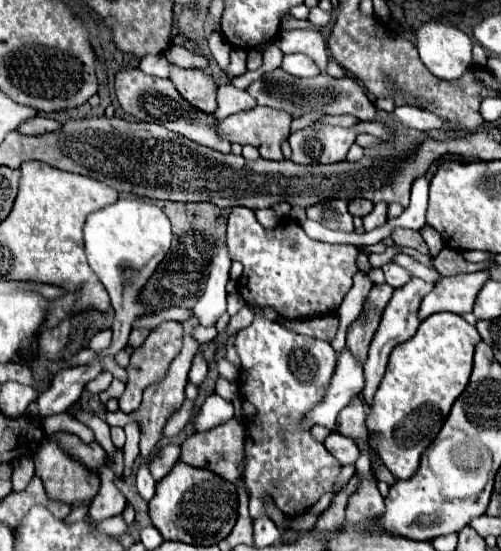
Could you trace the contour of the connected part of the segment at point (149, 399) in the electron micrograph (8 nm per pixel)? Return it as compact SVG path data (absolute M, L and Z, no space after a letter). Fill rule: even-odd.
M191 316L191 318L187 318L187 320L181 322L181 324L183 324L183 332L185 332L185 336L183 336L183 348L181 348L181 352L173 358L173 362L171 362L171 366L169 366L165 378L163 378L161 382L157 382L157 384L145 388L141 408L139 408L137 412L133 412L133 414L119 414L119 410L117 410L117 412L107 412L107 414L105 414L105 422L107 422L109 426L123 428L125 424L131 422L131 420L137 420L137 422L139 422L141 432L143 432L143 434L141 434L141 454L143 454L143 456L151 454L151 450L155 448L155 444L161 440L161 430L163 430L167 418L169 418L175 410L179 410L181 404L183 404L183 400L185 400L185 384L187 384L191 360L193 360L195 352L199 350L199 342L191 336L191 332L199 326L199 320L197 320L195 316Z

